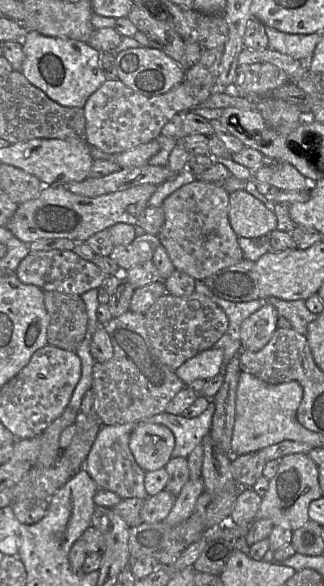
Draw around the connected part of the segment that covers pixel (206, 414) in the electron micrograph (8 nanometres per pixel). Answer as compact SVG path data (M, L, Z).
M210 402L208 408L194 418L186 418L183 415L174 415L164 411L141 421L167 426L175 436L175 446L171 458L187 458L202 442L203 437L210 434L214 411L214 403Z

